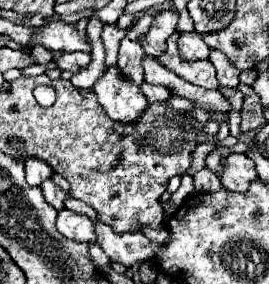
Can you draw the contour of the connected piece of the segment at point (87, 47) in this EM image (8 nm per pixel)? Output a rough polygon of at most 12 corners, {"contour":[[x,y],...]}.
{"contour":[[51,22],[35,36],[47,50],[91,54],[91,44],[75,26]]}

